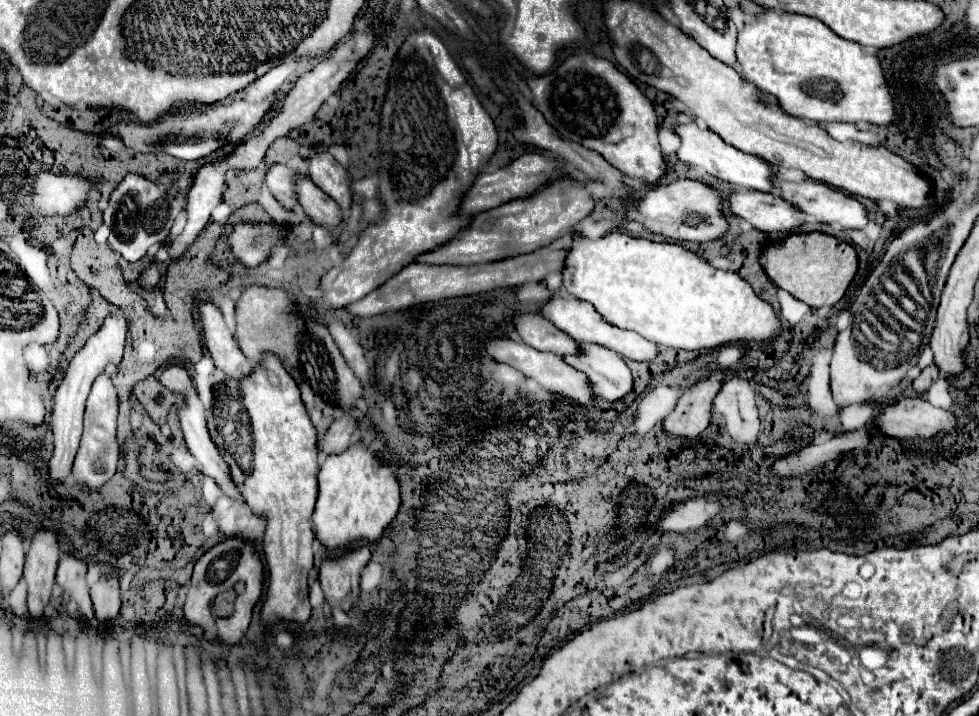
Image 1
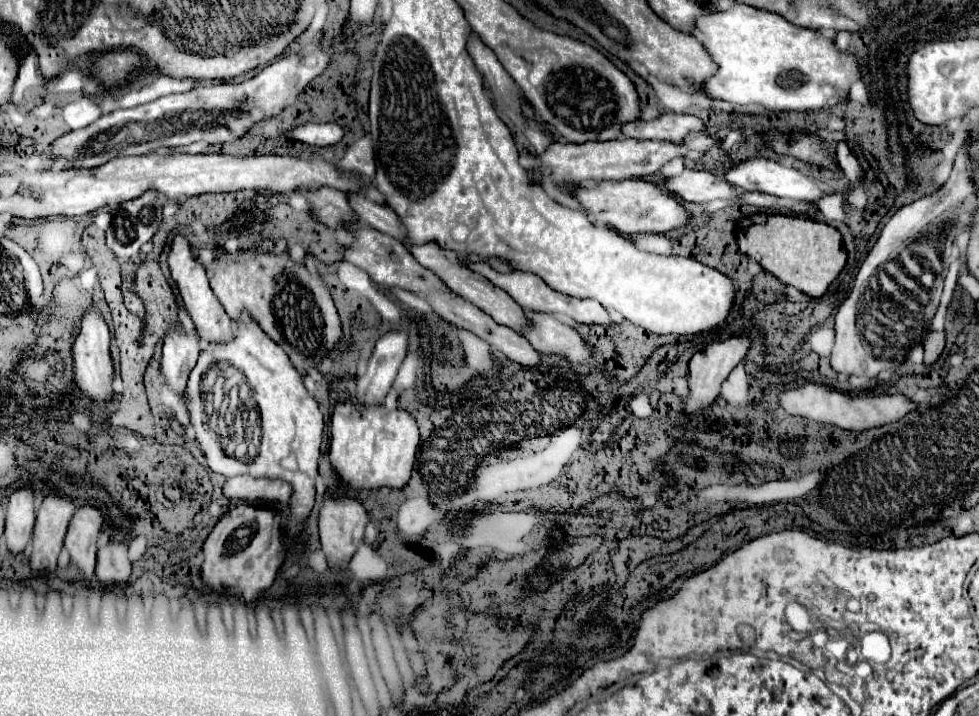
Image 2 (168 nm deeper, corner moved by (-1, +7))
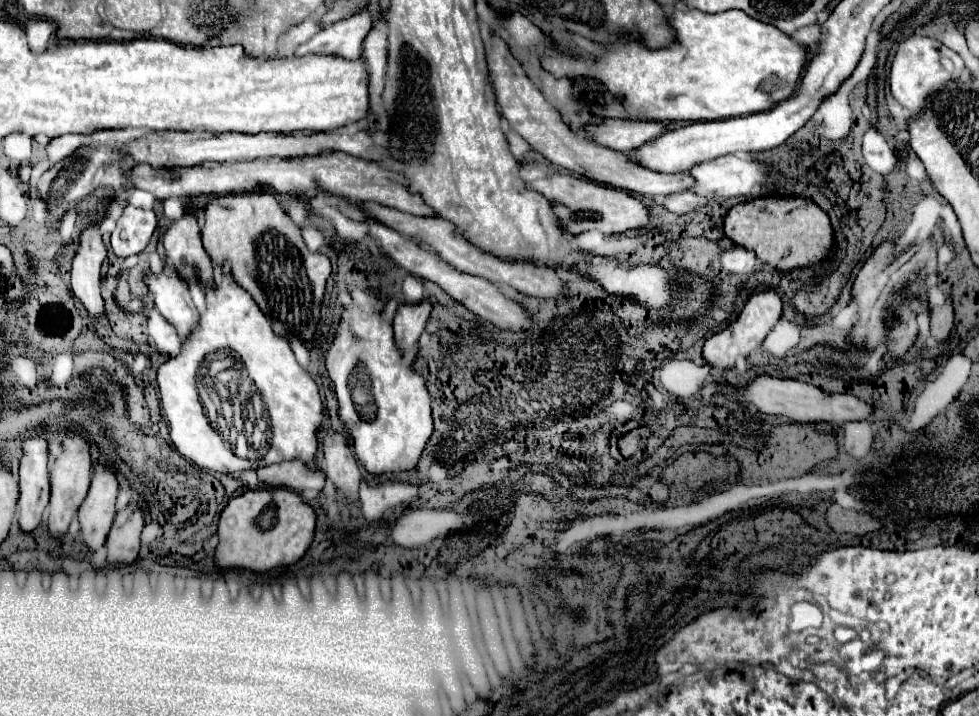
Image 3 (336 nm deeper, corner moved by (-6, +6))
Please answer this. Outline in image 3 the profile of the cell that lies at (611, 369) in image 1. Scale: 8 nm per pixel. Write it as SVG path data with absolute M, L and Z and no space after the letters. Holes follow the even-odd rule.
M367 216L363 222L369 228L369 236L375 238L375 240L379 240L381 250L385 250L385 254L391 256L399 266L403 266L409 274L415 274L415 276L425 278L429 282L435 282L437 286L441 286L443 290L447 290L447 294L451 298L455 298L457 302L461 302L463 306L467 306L471 312L475 312L483 320L495 324L501 330L509 330L509 332L519 332L519 330L531 330L531 332L535 332L537 330L537 322L533 320L533 316L521 304L517 304L513 298L509 298L507 294L503 294L495 284L491 284L491 282L487 282L483 278L471 276L471 274L457 272L447 262L439 260L435 254L431 254L431 252L423 250L421 246L417 246L411 238L407 238L407 236L391 230L389 226L383 226L377 218Z

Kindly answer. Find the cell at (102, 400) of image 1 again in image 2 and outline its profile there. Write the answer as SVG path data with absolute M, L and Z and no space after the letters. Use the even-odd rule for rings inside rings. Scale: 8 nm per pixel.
M90 305L82 317L82 327L80 327L80 335L74 341L74 377L76 377L76 385L82 391L82 395L90 397L94 403L102 403L102 401L110 401L114 397L112 391L112 359L110 359L110 329L100 313L100 309L96 309L94 305Z

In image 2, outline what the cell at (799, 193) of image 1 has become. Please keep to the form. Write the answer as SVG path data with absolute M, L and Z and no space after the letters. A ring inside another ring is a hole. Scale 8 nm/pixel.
M752 157L746 161L740 161L728 169L724 169L724 181L728 181L732 187L736 189L744 189L744 191L762 191L774 197L788 197L788 199L796 199L796 201L820 201L826 193L820 191L820 187L810 181L806 175L802 175L798 169L794 167L786 167L774 159L766 159L766 157Z

